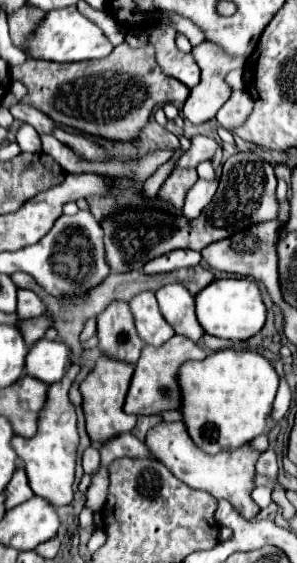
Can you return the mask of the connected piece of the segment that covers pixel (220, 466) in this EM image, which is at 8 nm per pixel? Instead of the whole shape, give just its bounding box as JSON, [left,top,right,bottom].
[145,421,259,519]

